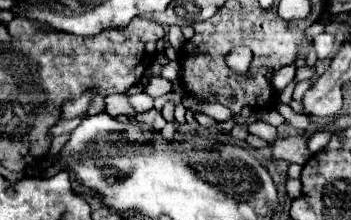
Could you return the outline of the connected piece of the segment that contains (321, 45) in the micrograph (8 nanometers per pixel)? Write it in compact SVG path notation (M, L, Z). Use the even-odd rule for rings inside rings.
M324 32L324 34L316 36L312 42L314 42L314 48L316 48L320 60L324 60L324 58L330 56L330 52L332 52L332 48L334 48L334 36L332 36L332 34Z

